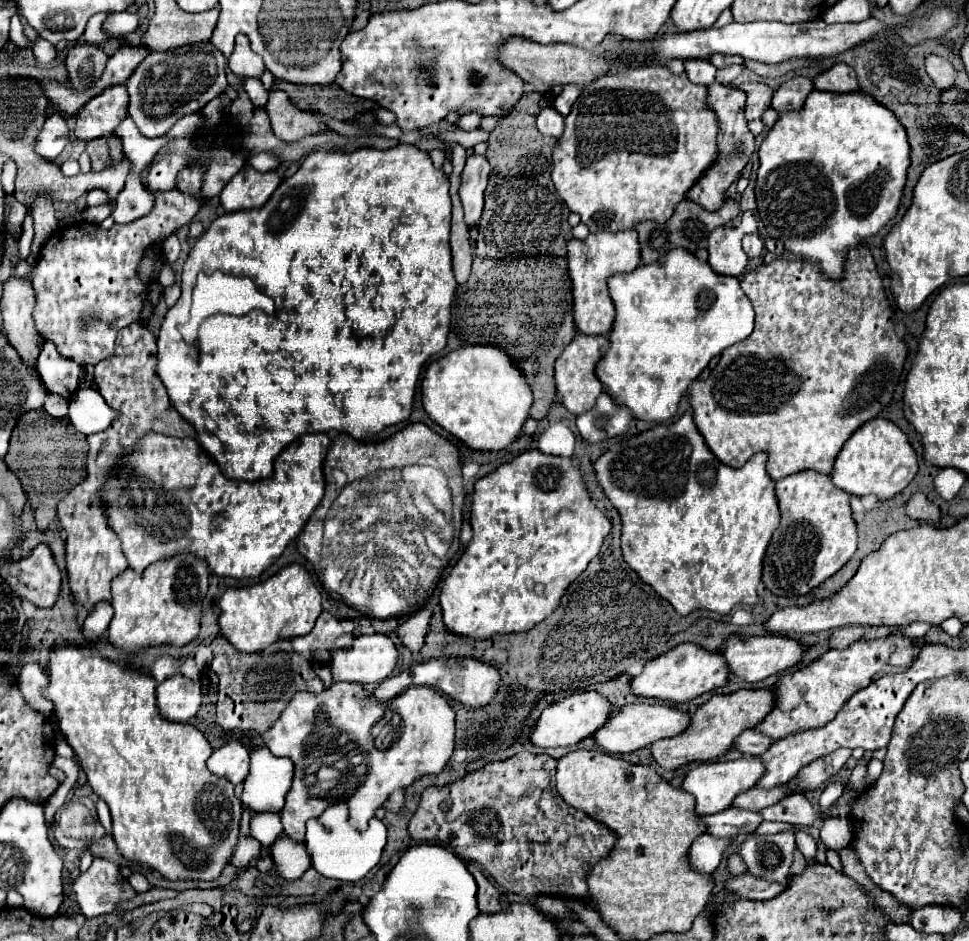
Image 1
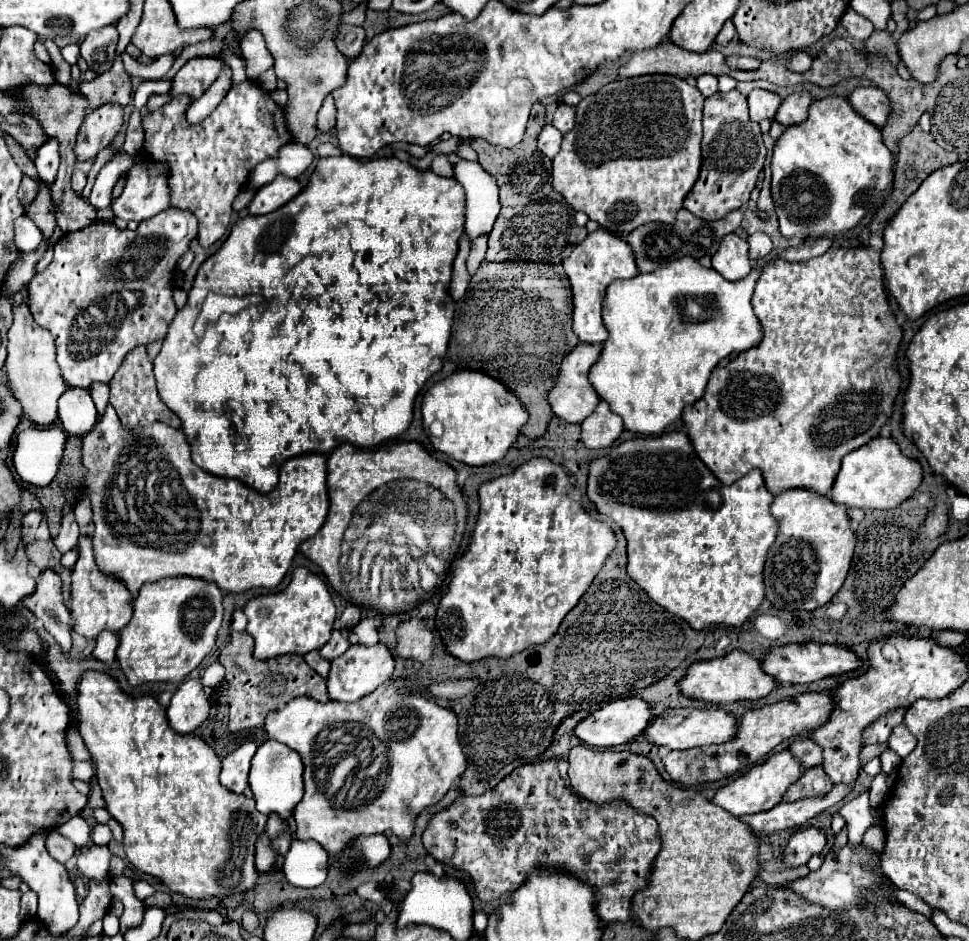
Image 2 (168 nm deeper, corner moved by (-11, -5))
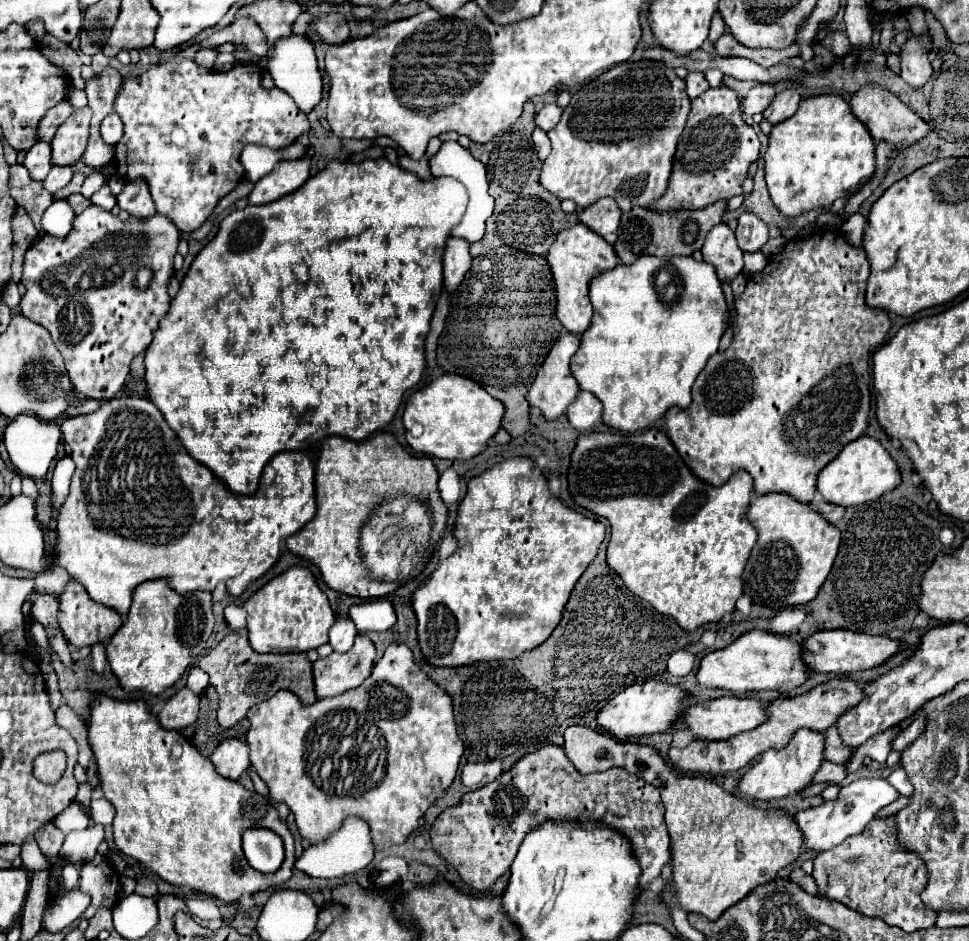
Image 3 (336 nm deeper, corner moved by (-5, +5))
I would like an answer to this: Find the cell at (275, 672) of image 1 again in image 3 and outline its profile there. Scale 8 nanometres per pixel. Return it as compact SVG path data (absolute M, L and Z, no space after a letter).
M248 630L230 632L216 648L212 648L206 656L200 658L198 664L208 676L210 686L216 688L220 696L218 704L218 724L222 728L232 728L236 722L244 720L248 708L256 706L262 700L272 698L278 690L294 692L304 706L316 702L314 680L312 680L312 664L306 654L258 654L248 644Z

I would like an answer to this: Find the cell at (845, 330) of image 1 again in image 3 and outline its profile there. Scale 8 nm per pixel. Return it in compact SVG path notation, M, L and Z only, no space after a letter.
M816 230L808 238L802 240L790 240L782 254L778 254L772 262L768 262L766 270L750 276L748 284L734 300L734 310L736 310L736 320L728 320L728 326L732 326L734 336L724 352L716 352L710 356L706 368L698 374L694 386L692 386L692 404L684 408L670 408L664 416L666 420L666 436L682 456L684 464L688 464L690 472L700 478L702 482L708 482L712 486L722 486L728 482L728 478L736 470L746 470L752 480L754 480L754 492L758 496L770 494L770 492L782 492L790 494L796 500L802 500L804 504L810 504L814 494L816 494L816 476L818 472L832 462L842 448L856 440L868 426L868 414L870 414L870 358L874 350L886 340L886 334L890 330L890 318L888 312L882 312L878 308L870 308L864 302L864 292L866 292L866 282L868 282L870 266L866 262L866 254L862 248L850 246L842 234L836 234L832 230Z

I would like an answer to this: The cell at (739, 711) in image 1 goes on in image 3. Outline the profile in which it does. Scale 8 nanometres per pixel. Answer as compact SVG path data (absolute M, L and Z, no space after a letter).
M836 678L826 684L816 686L814 690L794 696L794 698L778 698L772 704L768 704L768 722L760 724L758 728L750 732L742 732L738 736L732 736L728 740L720 742L706 742L706 740L694 740L686 748L670 748L670 760L676 768L682 772L696 772L696 774L726 774L744 768L758 756L762 756L766 750L780 750L788 744L792 734L798 728L812 728L818 732L824 732L826 728L834 726L836 720L848 712L850 708L858 706L864 700L864 690L850 678Z

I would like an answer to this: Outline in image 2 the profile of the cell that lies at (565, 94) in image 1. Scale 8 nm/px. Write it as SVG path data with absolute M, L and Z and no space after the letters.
M558 104L558 110L554 114L554 120L552 124L560 130L560 132L570 132L574 128L574 116L576 116L576 106L570 106L570 104Z

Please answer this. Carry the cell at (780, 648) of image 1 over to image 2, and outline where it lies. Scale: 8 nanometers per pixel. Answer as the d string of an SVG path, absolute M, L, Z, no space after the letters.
M818 642L778 646L778 648L772 648L762 658L762 670L768 676L776 678L778 684L806 684L806 682L820 680L824 676L836 676L836 674L856 670L858 666L860 666L860 660L846 646L830 646L830 644L818 644Z

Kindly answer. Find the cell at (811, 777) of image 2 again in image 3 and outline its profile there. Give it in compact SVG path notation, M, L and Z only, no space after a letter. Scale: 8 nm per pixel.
M826 760L826 762L822 764L822 768L816 772L814 782L832 782L832 784L838 784L838 782L846 780L846 776L848 776L848 772L846 772L844 766Z

